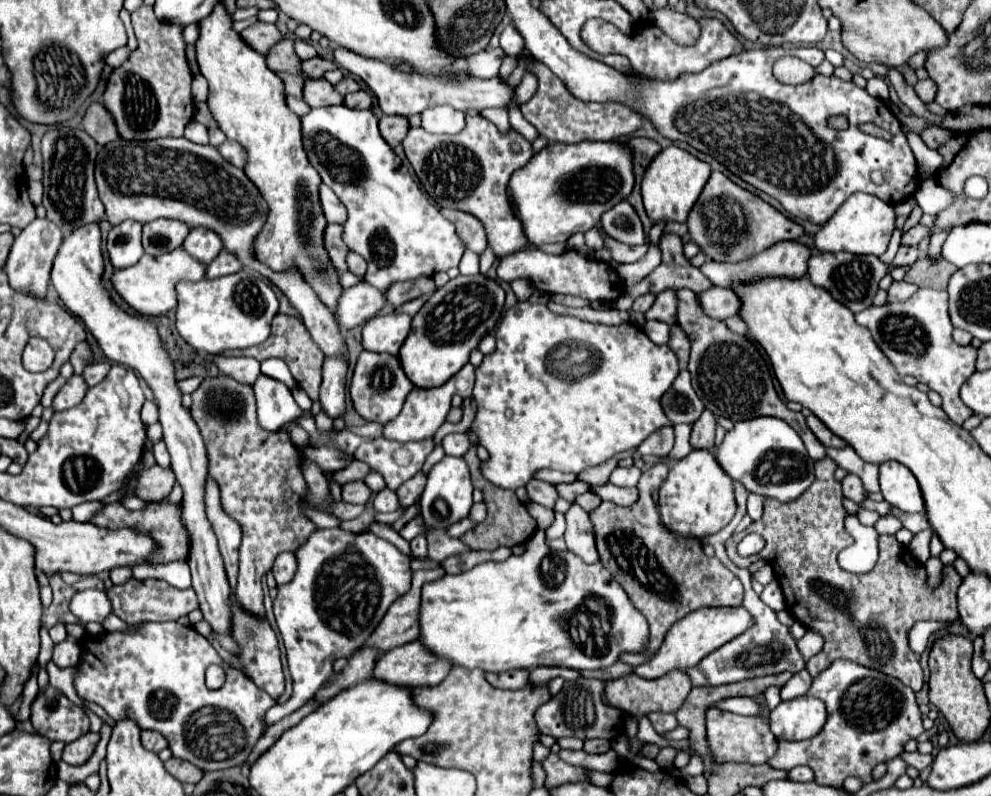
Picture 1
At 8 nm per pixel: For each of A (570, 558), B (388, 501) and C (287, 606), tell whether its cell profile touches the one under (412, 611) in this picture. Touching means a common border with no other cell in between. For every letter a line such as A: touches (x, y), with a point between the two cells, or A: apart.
A: touches (421, 600)
B: apart
C: touches (388, 609)

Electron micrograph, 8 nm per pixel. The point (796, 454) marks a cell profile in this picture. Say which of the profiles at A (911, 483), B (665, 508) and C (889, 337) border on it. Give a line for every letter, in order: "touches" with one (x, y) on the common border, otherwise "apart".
A: apart
B: touches (720, 466)
C: apart

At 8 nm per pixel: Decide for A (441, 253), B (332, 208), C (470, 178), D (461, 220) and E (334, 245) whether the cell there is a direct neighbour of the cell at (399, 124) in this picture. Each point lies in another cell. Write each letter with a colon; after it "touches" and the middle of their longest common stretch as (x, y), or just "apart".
A: touches (382, 136)
B: apart
C: touches (405, 136)
D: apart
E: apart

